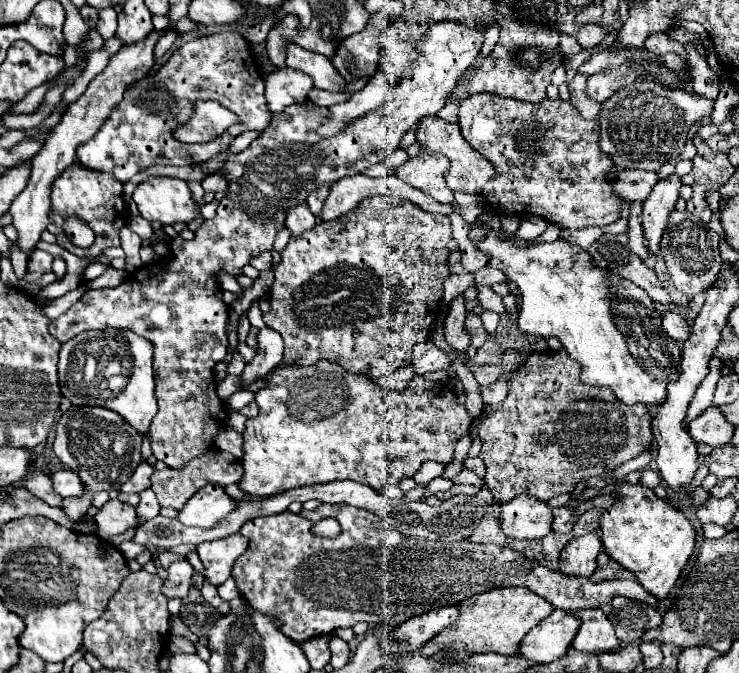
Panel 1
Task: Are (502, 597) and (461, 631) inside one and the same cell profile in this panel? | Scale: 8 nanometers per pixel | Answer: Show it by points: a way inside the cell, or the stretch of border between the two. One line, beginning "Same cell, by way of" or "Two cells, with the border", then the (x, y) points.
Same cell, by way of (486, 617)

